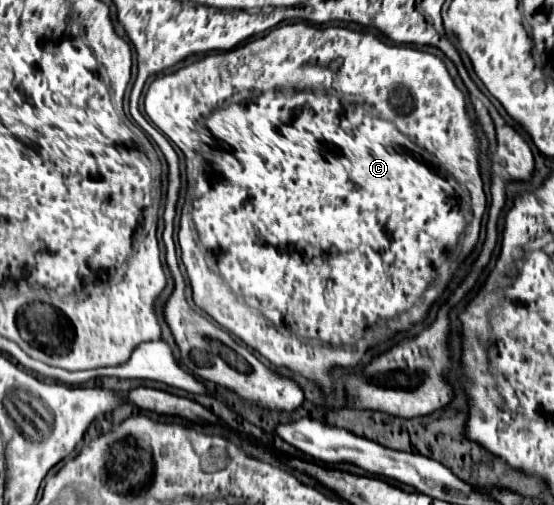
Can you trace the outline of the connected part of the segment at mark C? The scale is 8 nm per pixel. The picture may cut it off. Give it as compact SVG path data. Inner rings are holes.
M297 22L297 24L289 24L289 26L279 26L279 28L275 28L275 30L271 30L267 36L263 36L263 38L255 38L255 40L249 40L249 42L245 42L243 46L237 46L237 48L233 48L233 50L229 50L229 52L219 52L219 54L209 54L209 56L205 56L205 58L201 58L199 62L193 62L193 64L189 64L189 66L185 66L185 68L181 68L181 70L177 70L177 72L173 72L173 74L161 74L161 76L157 76L153 82L151 82L151 86L147 88L147 94L145 94L145 112L147 112L147 116L153 120L153 124L169 138L169 140L173 140L181 150L183 150L183 154L185 154L186 164L193 163L195 155L190 154L189 152L185 153L185 150L195 150L195 154L201 154L203 158L205 158L205 174L203 174L203 178L197 179L190 179L188 178L188 168L187 168L187 197L185 205L192 203L193 210L191 210L191 218L193 218L193 224L195 224L195 228L191 226L191 228L181 228L181 232L179 232L179 246L181 246L181 262L183 262L183 266L185 266L185 272L187 272L187 280L189 280L189 284L191 284L191 288L193 288L193 302L199 306L199 308L203 308L221 328L225 328L225 330L229 330L235 338L239 338L241 342L245 342L249 348L253 348L253 350L257 350L261 356L265 356L273 366L287 366L287 368L291 368L291 370L295 370L295 372L299 372L299 374L303 374L305 378L311 378L311 380L317 380L321 386L323 386L323 392L331 392L333 388L331 388L331 380L327 378L327 374L329 374L329 370L333 368L333 366L353 366L353 364L357 364L359 360L361 360L361 356L365 354L365 350L367 348L371 348L371 346L375 346L377 342L381 342L381 340L385 340L385 338L389 338L391 334L398 333L400 331L407 331L409 330L414 324L423 321L425 316L427 316L430 307L432 304L439 298L439 296L443 293L443 291L448 287L449 282L451 280L452 275L457 270L460 262L460 256L463 255L463 258L467 256L467 252L474 248L480 233L481 228L481 221L482 217L486 211L486 196L483 190L483 182L481 182L481 176L479 176L479 166L477 166L477 134L475 134L475 128L473 128L473 122L471 122L471 118L467 116L467 98L465 98L465 94L453 84L453 80L451 80L451 76L449 76L449 72L447 72L447 68L445 68L445 64L437 58L437 56L433 56L433 54L429 54L429 52L421 52L421 50L415 50L415 48L409 48L409 46L389 46L389 44L385 44L385 42L381 42L375 34L371 34L371 32L357 32L357 30L349 30L349 28L325 28L325 30L321 30L321 28L315 28L315 26L309 26L309 24L305 24L305 22ZM305 64L309 64L309 66L313 66L313 70L321 70L321 74L325 74L325 86L317 86L317 89L324 89L324 90L309 90L309 88L305 88L305 90L295 90L301 92L283 92L283 90L279 90L279 78L281 76L291 76L293 78L293 70L295 68L299 68L299 66L305 66ZM343 78L369 78L369 80L359 80L357 84L359 86L351 86L351 80L347 82L347 80L343 80ZM353 100L357 100L357 102L361 102L361 104L369 104L369 106L353 106ZM415 142L417 142L417 146L422 148L427 154L423 154L423 152L417 152L417 146L415 146ZM457 182L461 182L467 190L469 190L469 202L471 202L471 218L467 220L463 214L461 214L461 194L455 194L455 192L451 192L453 188L455 190L459 190L457 188ZM201 246L205 246L205 252L211 252L211 254L215 254L214 262L217 263L217 268L219 269L219 274L223 276L223 280L231 286L231 290L235 292L235 294L243 294L243 296L251 296L251 294L255 294L257 298L259 298L259 302L267 302L269 306L275 306L277 310L279 310L279 314L283 316L283 322L279 324L279 326L275 326L271 320L267 320L259 310L255 310L255 308L251 308L247 302L243 302L243 300L239 300L231 290L229 290L229 286L225 286L225 282L221 282L221 276L215 272L215 270L211 270L209 268L209 264L207 264L207 256L205 256L205 252L203 252L203 248Z

